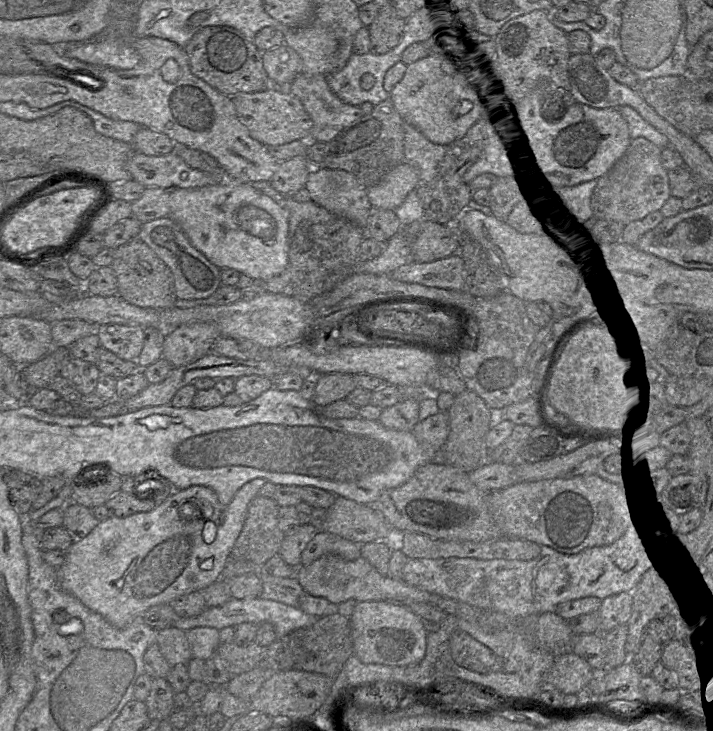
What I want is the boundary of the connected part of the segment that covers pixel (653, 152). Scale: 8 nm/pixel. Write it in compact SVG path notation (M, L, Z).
M645 138L633 139L619 161L602 177L591 196L591 213L595 220L608 220L623 226L660 210L672 196L668 171L661 163L662 149Z

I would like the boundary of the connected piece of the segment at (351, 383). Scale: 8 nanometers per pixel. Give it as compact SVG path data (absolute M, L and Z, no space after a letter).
M324 374L316 385L313 402L317 407L323 408L335 401L345 399L356 387L354 375Z

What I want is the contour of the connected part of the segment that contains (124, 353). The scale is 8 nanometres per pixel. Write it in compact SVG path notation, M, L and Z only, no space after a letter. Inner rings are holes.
M109 324L96 327L100 347L125 361L137 361L143 349L143 330L138 326Z

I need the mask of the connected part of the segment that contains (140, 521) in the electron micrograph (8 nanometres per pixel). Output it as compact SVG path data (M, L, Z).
M256 478L244 484L224 512L214 490L203 485L193 485L175 490L151 511L134 513L128 517L109 517L66 550L65 561L57 568L58 583L64 591L118 628L139 620L151 606L169 604L182 595L202 591L221 578L243 528L249 503L266 482L263 478Z

